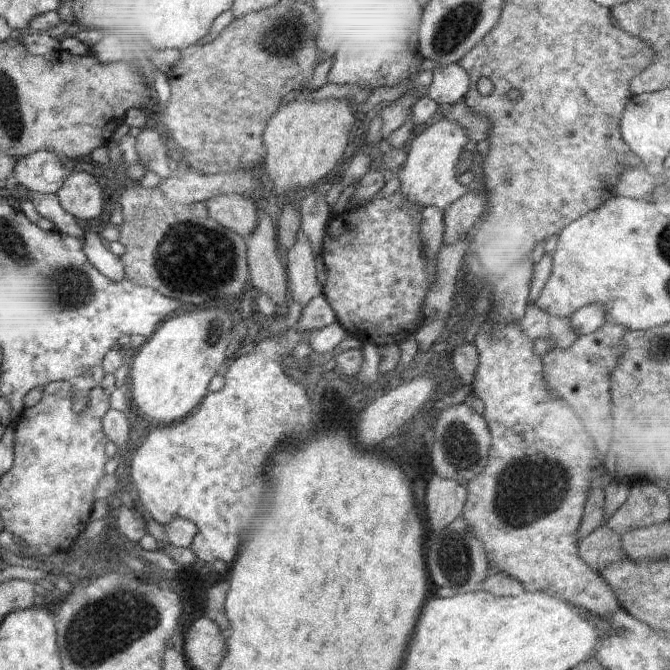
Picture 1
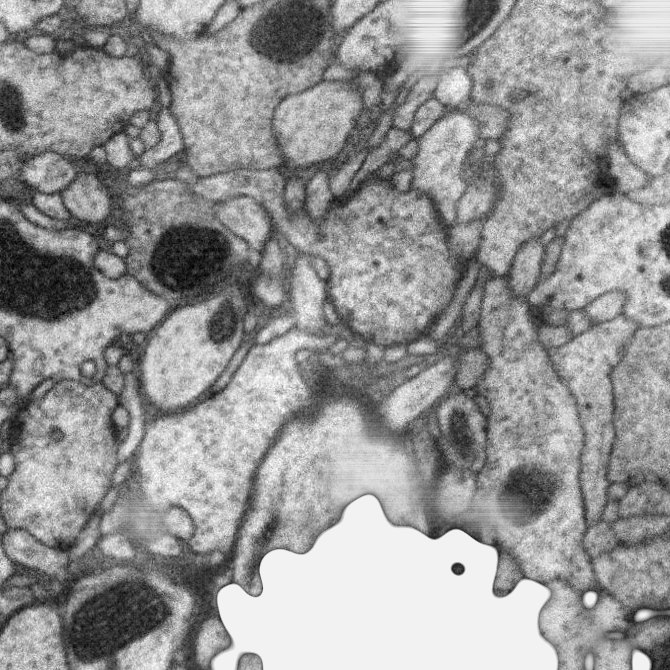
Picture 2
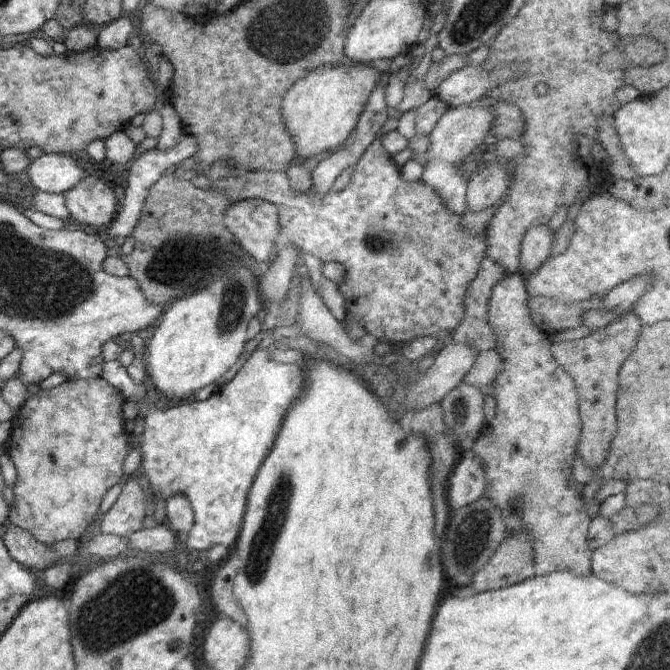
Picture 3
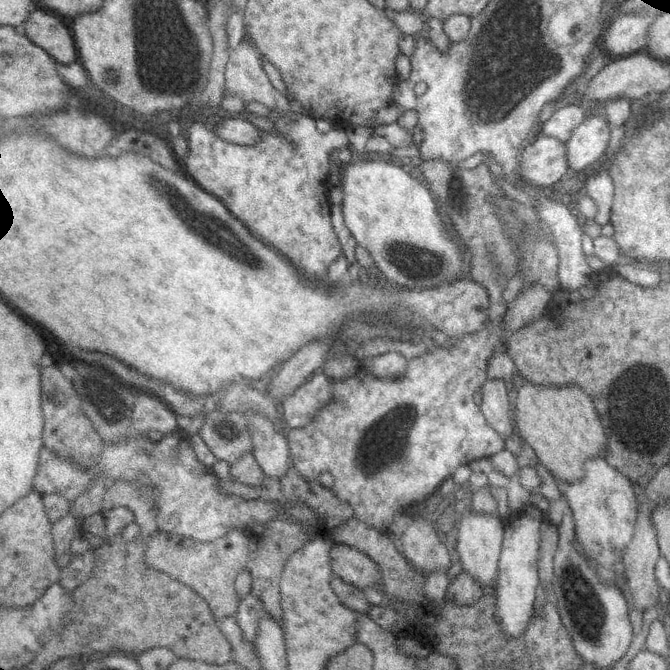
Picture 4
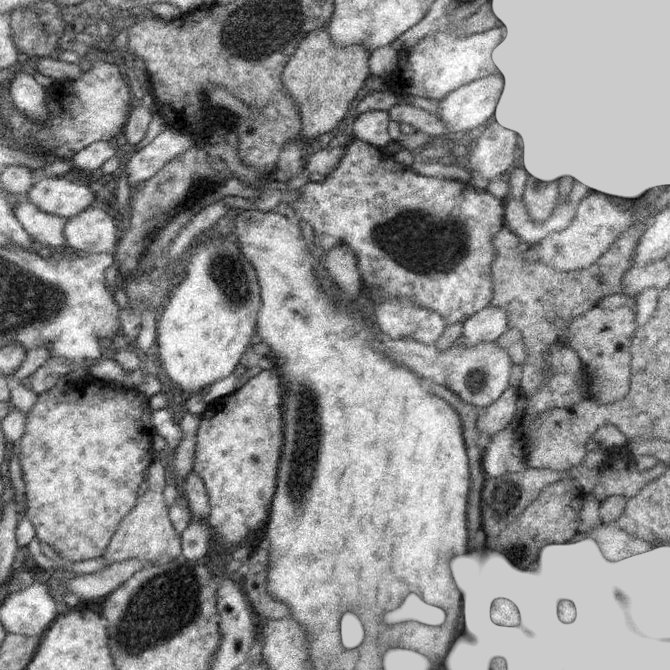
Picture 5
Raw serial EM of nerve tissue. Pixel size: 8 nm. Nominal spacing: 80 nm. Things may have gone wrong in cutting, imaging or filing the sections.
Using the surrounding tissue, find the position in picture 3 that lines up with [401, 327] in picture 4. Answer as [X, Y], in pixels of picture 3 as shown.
[303, 277]

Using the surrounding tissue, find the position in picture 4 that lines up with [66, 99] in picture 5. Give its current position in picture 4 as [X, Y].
[667, 201]

